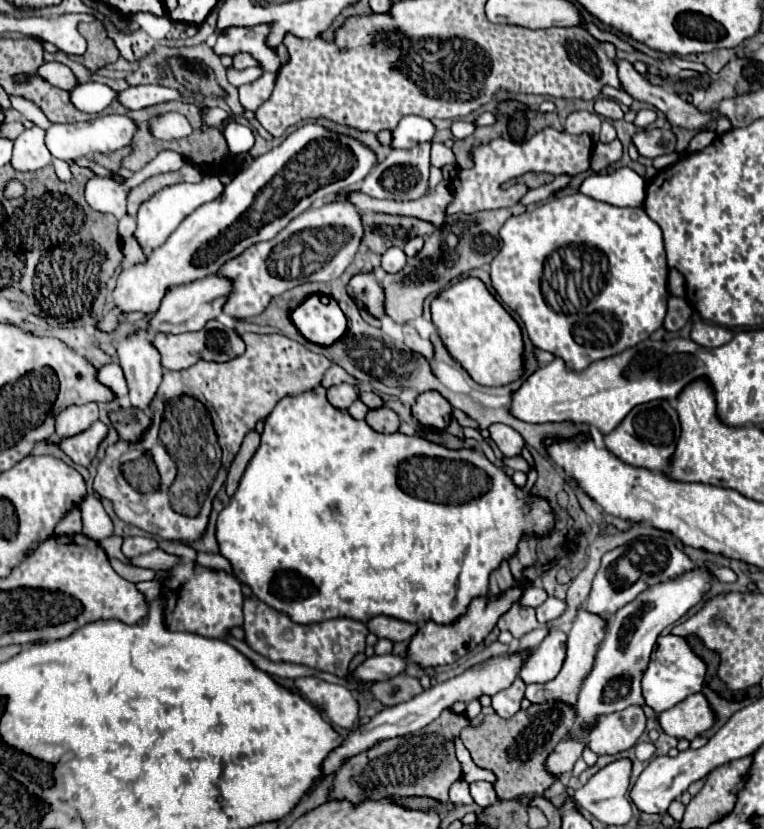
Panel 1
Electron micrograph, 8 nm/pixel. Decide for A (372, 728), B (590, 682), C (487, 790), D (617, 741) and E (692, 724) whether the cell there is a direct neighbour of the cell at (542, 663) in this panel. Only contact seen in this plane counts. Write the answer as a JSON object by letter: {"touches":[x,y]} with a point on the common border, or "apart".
{"A":{"touches":[524,663]},"B":"apart","C":"apart","D":"apart","E":"apart"}

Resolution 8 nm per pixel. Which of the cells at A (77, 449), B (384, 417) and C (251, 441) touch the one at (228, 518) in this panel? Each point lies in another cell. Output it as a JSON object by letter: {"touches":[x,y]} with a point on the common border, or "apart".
{"A":"apart","B":{"touches":[378,431]},"C":{"touches":[247,466]}}

